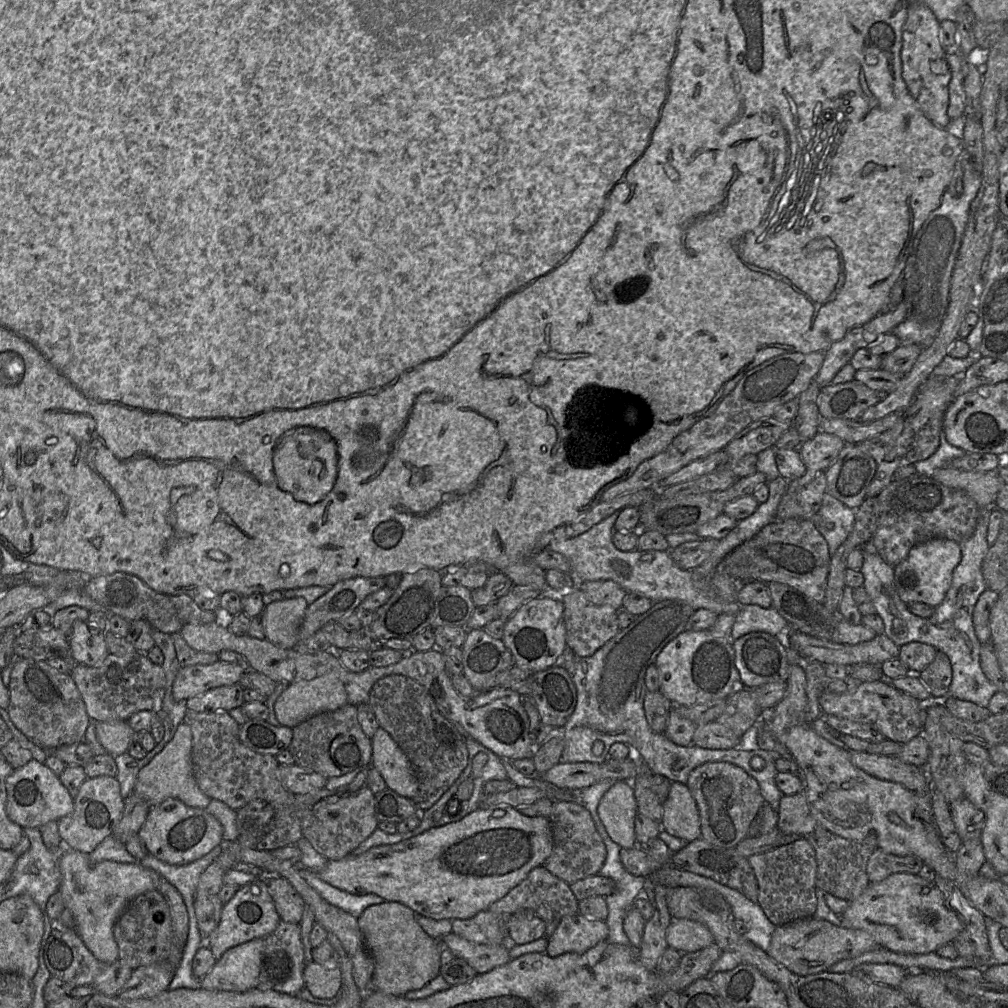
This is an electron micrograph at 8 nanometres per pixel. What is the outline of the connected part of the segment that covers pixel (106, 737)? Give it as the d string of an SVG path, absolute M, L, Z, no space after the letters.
M111 720L95 723L96 737L107 753L116 757L124 754L133 740L136 732L127 720Z

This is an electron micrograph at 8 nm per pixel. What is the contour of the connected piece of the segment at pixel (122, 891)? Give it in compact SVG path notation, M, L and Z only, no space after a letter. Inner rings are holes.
M67 849L60 860L62 895L65 908L71 912L75 931L96 959L112 964L118 961L118 946L114 939L113 927L127 904L135 897L159 885L160 875L143 867L139 862L119 863L110 860L93 861L89 854Z

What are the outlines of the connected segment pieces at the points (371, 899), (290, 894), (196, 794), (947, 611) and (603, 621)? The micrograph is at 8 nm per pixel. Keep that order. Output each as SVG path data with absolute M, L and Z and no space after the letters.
M298 866L298 874L310 885L324 900L345 912L358 918L369 906L385 902L375 894L354 895L340 890L323 881L315 872Z
M270 878L266 883L281 921L298 924L305 907L300 894L284 878Z
M183 722L178 725L173 738L139 771L132 793L144 799L150 807L156 806L168 798L176 798L184 802L187 806L205 809L212 799L200 790L194 777L192 764L192 731L190 726Z
M983 509L973 535L960 544L962 558L952 574L951 585L943 602L934 608L929 618L912 614L906 603L897 595L894 587L894 567L885 562L873 551L864 552L864 561L860 569L864 575L866 592L871 598L876 614L884 622L885 634L899 648L910 642L922 642L935 647L938 652L948 656L952 667L952 681L948 696L970 701L978 706L987 707L991 697L998 688L986 677L980 664L982 643L978 639L973 623L973 612L980 595L987 590L987 584L982 572L982 564L990 545L987 542L990 509Z
M578 586L559 594L559 597L564 605L567 650L571 650L577 658L593 655L620 630L618 610L609 605L594 604Z

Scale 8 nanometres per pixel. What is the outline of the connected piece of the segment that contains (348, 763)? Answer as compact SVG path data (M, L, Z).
M349 703L334 711L317 713L293 728L293 736L288 750L294 757L294 763L311 768L326 778L341 776L372 763L372 740L362 730L357 718L357 706Z

